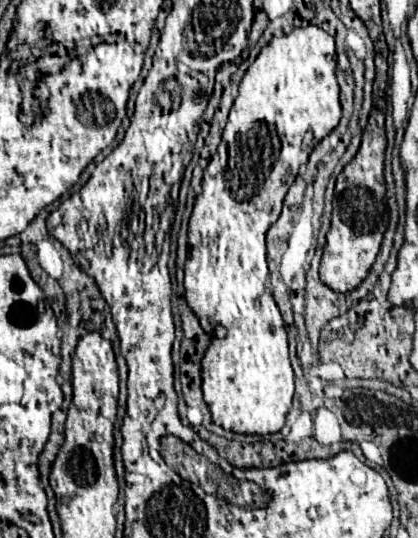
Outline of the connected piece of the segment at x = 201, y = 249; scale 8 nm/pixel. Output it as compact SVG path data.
M303 26L303 28L293 28L289 34L283 36L273 36L273 40L259 52L259 56L255 58L255 62L251 62L251 66L247 68L241 84L239 84L239 96L235 98L235 104L229 112L229 120L227 126L223 130L223 140L227 140L227 148L229 148L229 164L223 170L221 166L207 166L203 172L203 194L195 198L195 206L191 212L188 225L188 258L185 264L185 298L189 308L195 312L195 316L199 318L201 326L205 328L205 332L209 332L209 336L215 334L217 326L223 326L227 330L227 336L223 340L211 340L209 348L201 360L201 390L203 390L203 400L209 406L211 418L215 424L223 426L225 430L233 430L233 432L241 432L241 434L267 434L267 432L279 432L285 424L285 416L291 408L291 398L293 398L293 368L289 362L289 350L287 350L287 332L283 326L283 318L281 312L273 300L273 296L265 294L265 278L269 276L269 268L267 268L267 246L265 246L265 234L271 228L271 224L279 218L281 214L281 204L283 198L289 190L289 186L293 184L297 170L301 166L301 160L305 160L303 156L303 138L309 130L313 130L313 146L327 136L341 118L341 104L339 104L339 84L335 78L335 68L337 68L337 54L335 54L335 40L333 36L329 36L325 30L317 28L317 26Z

